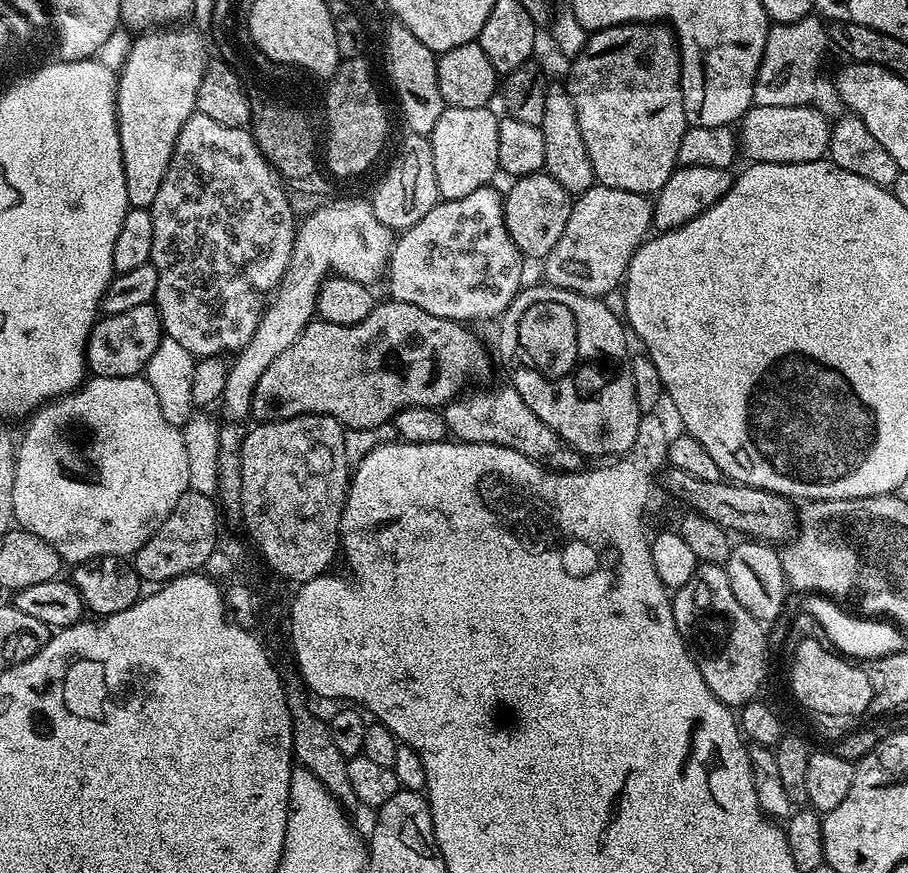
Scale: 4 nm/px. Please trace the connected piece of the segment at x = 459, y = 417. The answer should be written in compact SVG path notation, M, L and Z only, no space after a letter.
M505 386L505 388L496 388L493 392L470 392L453 400L442 412L445 429L451 435L453 432L457 441L466 444L493 444L499 448L509 448L522 454L527 460L537 462L543 461L543 456L552 456L559 448L562 448L562 441L559 434L556 433L555 427L549 421L547 424L542 418L543 415L530 410L530 406L526 406L526 402L522 402L522 398L517 394L515 388Z

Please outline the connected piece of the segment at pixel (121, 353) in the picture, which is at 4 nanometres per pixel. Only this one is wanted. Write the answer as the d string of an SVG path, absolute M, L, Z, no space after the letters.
M155 303L134 306L134 310L122 310L122 314L101 315L92 325L86 349L86 368L93 377L126 378L139 376L145 371L160 341L164 336L164 326L160 322L160 311Z

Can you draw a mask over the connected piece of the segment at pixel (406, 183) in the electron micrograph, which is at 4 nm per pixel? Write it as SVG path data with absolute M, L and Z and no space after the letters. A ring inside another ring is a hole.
M408 134L405 137L400 149L393 154L376 193L370 196L378 222L393 230L412 228L419 220L426 218L426 214L430 214L430 210L441 199L434 174L431 139L424 134Z

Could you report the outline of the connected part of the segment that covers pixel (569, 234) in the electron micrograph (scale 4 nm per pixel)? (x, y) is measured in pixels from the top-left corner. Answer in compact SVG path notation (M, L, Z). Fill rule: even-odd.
M597 183L579 193L572 200L572 209L569 221L566 222L566 228L554 248L542 260L544 276L548 279L545 281L552 286L562 285L566 290L577 292L583 296L607 297L607 292L612 292L615 288L617 291L621 287L628 264L632 260L632 253L644 243L652 227L653 201L647 195L608 188L605 184Z

